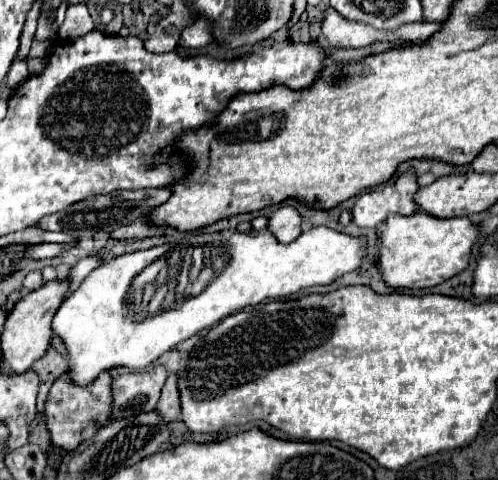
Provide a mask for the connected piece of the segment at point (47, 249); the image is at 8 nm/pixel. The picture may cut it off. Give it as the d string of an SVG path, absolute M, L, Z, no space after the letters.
M36 244L28 250L28 256L30 258L54 258L54 256L60 256L64 250L62 244Z

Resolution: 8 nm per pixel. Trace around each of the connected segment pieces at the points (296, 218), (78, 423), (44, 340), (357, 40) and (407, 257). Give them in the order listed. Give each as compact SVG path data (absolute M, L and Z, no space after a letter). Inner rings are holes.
M280 206L276 212L270 214L268 228L272 228L272 232L276 232L276 238L282 244L292 242L302 232L302 216L294 206Z
M102 372L94 382L88 386L78 386L70 380L68 374L62 374L56 378L56 382L50 388L48 400L46 400L46 424L52 434L52 442L64 450L76 450L80 442L92 438L102 426L106 426L112 420L112 374Z
M52 280L46 282L40 290L28 292L10 312L4 332L2 332L2 358L10 366L14 374L22 374L32 368L36 360L40 360L48 350L50 350L50 340L52 340L52 318L62 306L64 298L68 296L70 280Z
M332 8L326 10L322 32L326 40L338 48L364 48L368 44L374 44L376 36L380 36L380 32L372 32L372 28L364 24L340 18L340 14Z
M428 212L388 216L380 230L382 278L392 288L430 288L468 268L472 248L480 238L480 226L470 218L438 218Z

